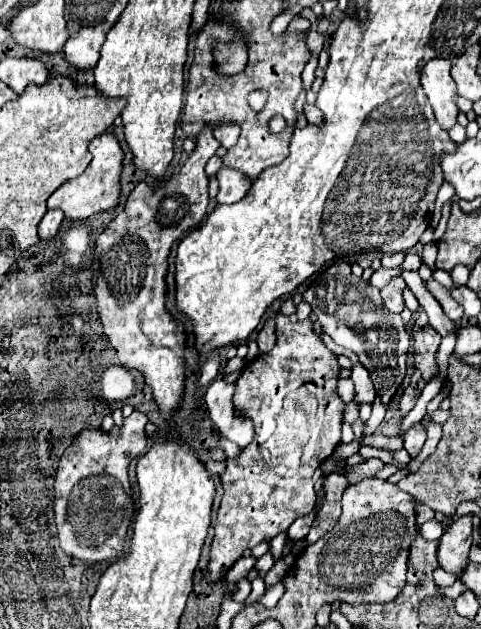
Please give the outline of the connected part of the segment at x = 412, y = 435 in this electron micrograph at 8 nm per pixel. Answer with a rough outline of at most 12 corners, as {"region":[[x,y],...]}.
{"region":[[421,427],[405,433],[405,449],[411,457],[419,455],[425,443]]}

